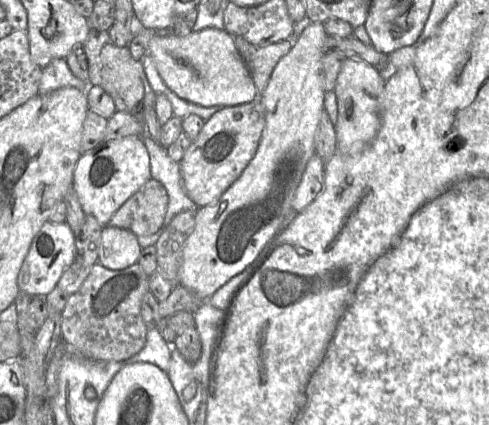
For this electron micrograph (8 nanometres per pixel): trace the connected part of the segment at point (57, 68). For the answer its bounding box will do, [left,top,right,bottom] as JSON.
[39,58,88,95]

